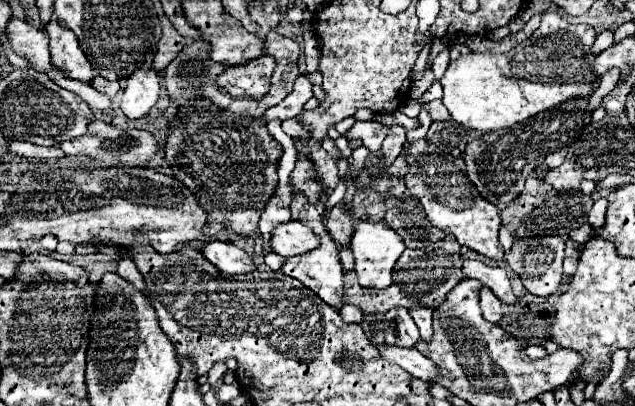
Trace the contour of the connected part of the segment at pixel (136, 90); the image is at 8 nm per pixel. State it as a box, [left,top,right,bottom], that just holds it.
[121,67,159,119]

